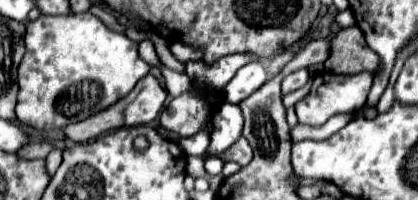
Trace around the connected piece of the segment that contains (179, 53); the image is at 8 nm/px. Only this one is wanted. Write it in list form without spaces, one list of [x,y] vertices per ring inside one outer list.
[[[171,43],[171,53],[181,62],[187,61],[201,61],[203,57],[203,47],[191,47],[191,45],[185,45],[185,43]]]

